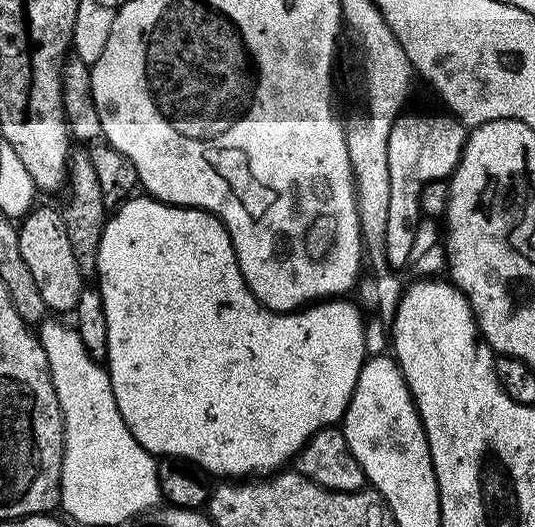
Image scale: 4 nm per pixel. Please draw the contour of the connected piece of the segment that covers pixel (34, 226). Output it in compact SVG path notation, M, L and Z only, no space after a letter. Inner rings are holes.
M36 206L27 212L18 224L21 254L41 292L48 312L74 312L77 301L85 286L85 277L77 265L77 257L73 257L73 248L69 245L69 237L65 233L65 221L62 210L51 207Z

